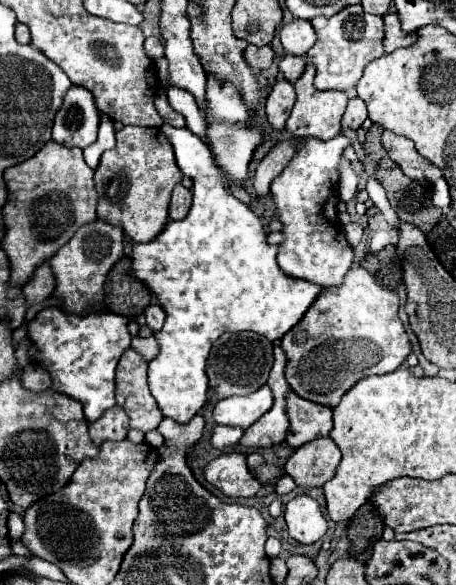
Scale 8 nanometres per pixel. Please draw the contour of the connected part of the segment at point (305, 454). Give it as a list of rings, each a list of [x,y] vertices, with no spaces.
[[[325,437],[321,441],[311,441],[295,449],[284,468],[296,484],[303,487],[321,487],[331,480],[340,461],[341,451],[329,437]]]

